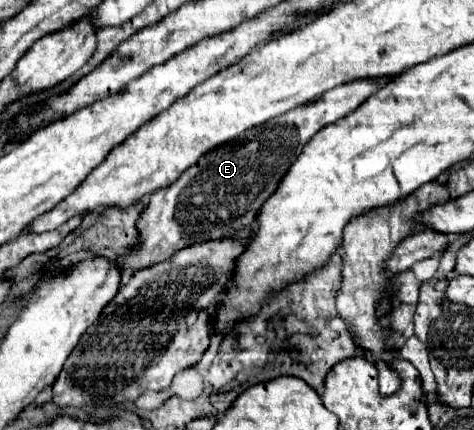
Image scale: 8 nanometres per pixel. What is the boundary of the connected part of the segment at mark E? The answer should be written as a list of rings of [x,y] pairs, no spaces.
[[[355,80],[325,92],[321,100],[293,108],[277,118],[273,126],[253,128],[243,136],[207,152],[193,168],[187,168],[177,182],[161,192],[153,192],[149,206],[141,214],[137,226],[141,230],[141,248],[133,250],[121,266],[139,270],[157,262],[169,260],[177,250],[193,246],[203,240],[217,240],[249,228],[263,202],[273,196],[281,178],[301,154],[303,146],[325,126],[345,118],[357,110],[373,92],[383,88],[387,80],[375,86],[371,80]]]

